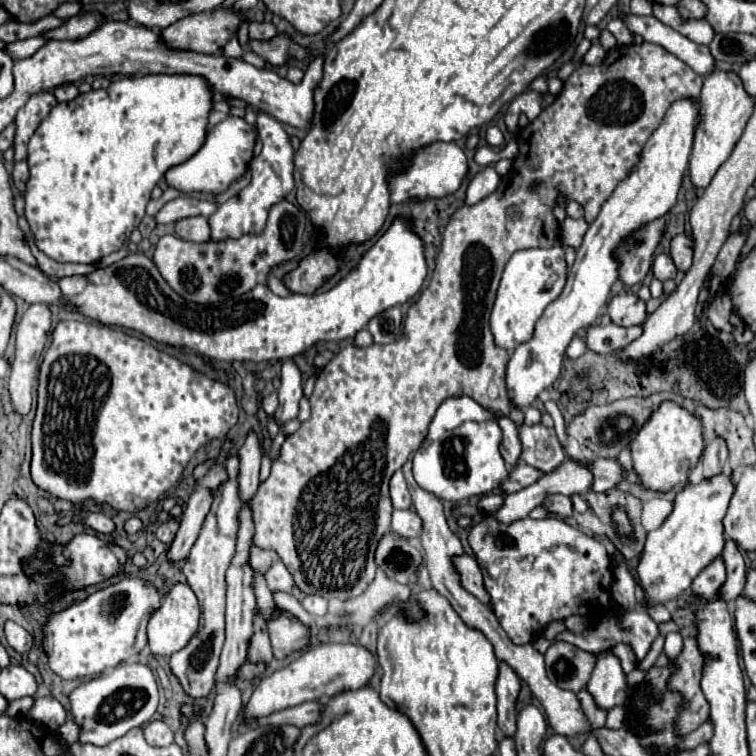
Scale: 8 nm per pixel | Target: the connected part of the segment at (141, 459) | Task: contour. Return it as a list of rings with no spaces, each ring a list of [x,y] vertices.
[[[60,321],[56,329],[52,331],[52,343],[44,355],[42,367],[40,367],[40,379],[38,379],[38,409],[36,409],[36,419],[34,419],[34,429],[32,429],[32,479],[40,489],[46,489],[50,495],[66,501],[106,501],[114,511],[138,511],[152,501],[156,501],[160,495],[164,495],[182,475],[184,467],[188,465],[190,457],[206,445],[210,439],[224,437],[238,421],[238,405],[234,399],[234,393],[218,383],[210,381],[208,377],[196,373],[192,367],[184,365],[176,357],[154,349],[150,343],[116,331],[112,327],[100,325],[96,321]]]

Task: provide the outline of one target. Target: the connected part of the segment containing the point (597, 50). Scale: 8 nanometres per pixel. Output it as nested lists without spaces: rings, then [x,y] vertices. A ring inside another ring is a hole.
[[[592,45],[592,47],[588,49],[588,53],[584,55],[584,61],[586,61],[588,65],[600,65],[602,59],[604,59],[604,55],[606,55],[606,51],[602,49],[602,45]]]

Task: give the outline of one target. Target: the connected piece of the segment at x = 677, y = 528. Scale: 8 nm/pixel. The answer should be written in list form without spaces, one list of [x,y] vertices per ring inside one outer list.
[[[714,475],[698,485],[686,485],[674,499],[674,511],[654,531],[648,533],[648,543],[638,563],[638,579],[644,589],[646,603],[668,603],[686,591],[692,579],[724,549],[722,519],[728,501],[734,495],[732,475]]]

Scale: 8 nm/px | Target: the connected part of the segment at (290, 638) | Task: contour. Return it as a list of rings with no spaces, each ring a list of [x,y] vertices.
[[[274,609],[272,619],[268,619],[268,633],[278,661],[284,661],[290,653],[302,651],[310,645],[310,627],[298,617],[286,617],[282,609]]]

